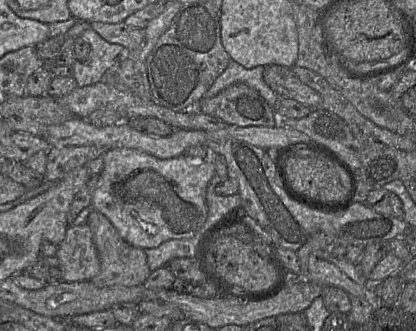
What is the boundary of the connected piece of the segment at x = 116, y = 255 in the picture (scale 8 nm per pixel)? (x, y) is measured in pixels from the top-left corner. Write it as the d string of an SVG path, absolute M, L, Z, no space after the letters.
M92 210L86 224L91 229L100 260L100 271L90 281L98 287L143 285L151 273L145 251L125 242L109 220L100 212Z

